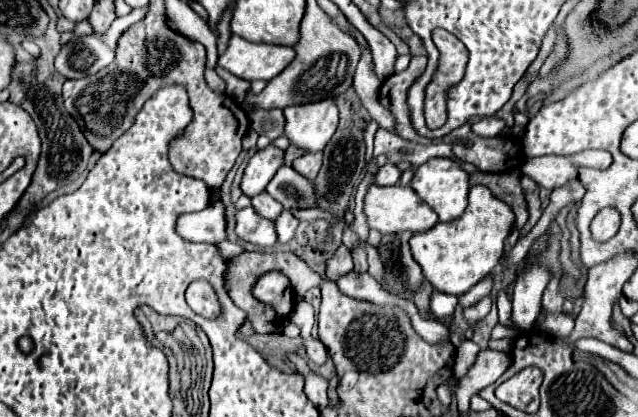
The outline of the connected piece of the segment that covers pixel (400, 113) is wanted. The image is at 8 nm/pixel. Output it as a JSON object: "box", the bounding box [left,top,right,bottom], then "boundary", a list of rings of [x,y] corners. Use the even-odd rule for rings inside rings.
{"box":[379,56,427,144],"boundary":[[[413,56],[409,66],[407,66],[407,70],[403,70],[401,74],[389,76],[381,84],[381,88],[379,88],[379,102],[381,102],[381,106],[385,106],[395,116],[395,132],[401,138],[417,142],[417,144],[427,144],[427,140],[421,138],[411,128],[411,122],[407,120],[405,96],[407,96],[407,88],[425,70],[425,66],[427,66],[427,56]]]}

